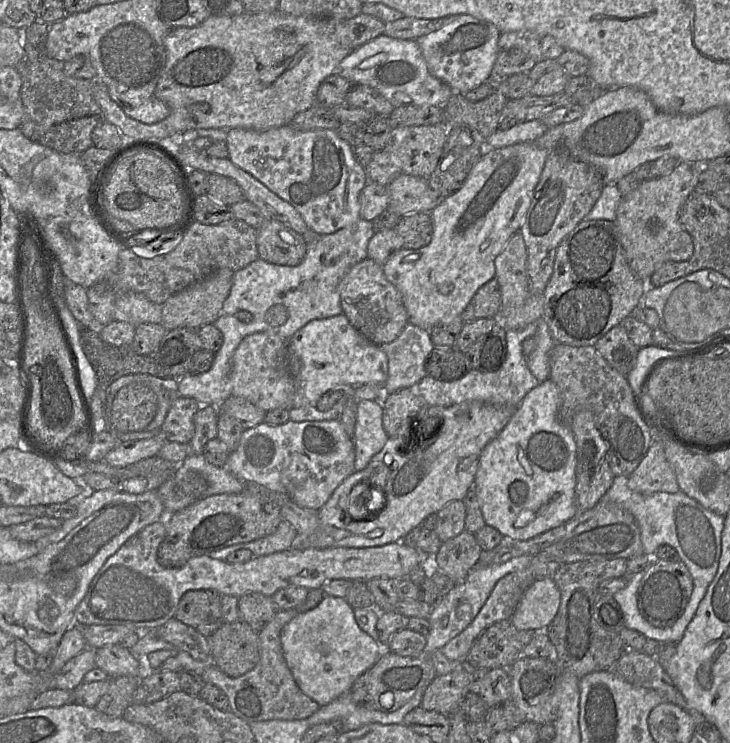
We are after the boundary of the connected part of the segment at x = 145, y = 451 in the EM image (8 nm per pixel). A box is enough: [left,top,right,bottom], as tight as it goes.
[104,432,165,468]

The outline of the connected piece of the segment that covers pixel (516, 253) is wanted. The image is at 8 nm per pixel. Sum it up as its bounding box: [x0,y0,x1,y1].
[494,232,544,331]

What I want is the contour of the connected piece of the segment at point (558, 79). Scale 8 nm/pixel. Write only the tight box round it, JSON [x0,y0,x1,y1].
[529,59,570,96]

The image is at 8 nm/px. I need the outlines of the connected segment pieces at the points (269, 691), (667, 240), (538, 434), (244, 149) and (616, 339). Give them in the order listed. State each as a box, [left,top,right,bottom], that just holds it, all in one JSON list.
[[201,588,325,723],[614,162,704,282],[474,379,579,540],[226,124,368,235],[594,324,639,377]]

